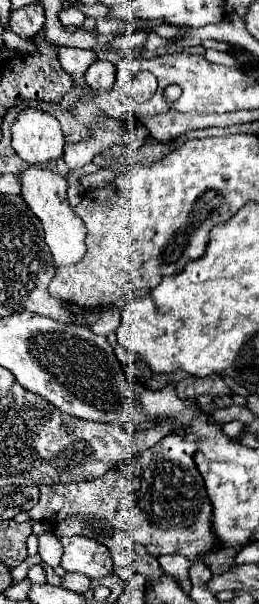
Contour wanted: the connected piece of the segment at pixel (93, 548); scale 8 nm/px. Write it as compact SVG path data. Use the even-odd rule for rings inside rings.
M64 536L60 542L64 548L60 566L66 572L80 572L88 578L102 578L112 572L110 552L106 552L106 546L98 544L96 540L86 536Z

